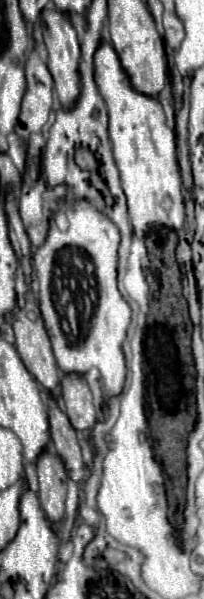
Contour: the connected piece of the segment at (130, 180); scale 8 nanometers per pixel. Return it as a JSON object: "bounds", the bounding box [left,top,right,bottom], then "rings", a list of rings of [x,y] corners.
{"bounds":[94,38,184,238],"rings":[[[102,38],[94,54],[94,80],[108,106],[108,132],[114,146],[114,160],[120,170],[124,194],[128,198],[130,224],[144,238],[150,228],[168,226],[180,230],[184,226],[182,178],[176,160],[174,132],[166,122],[164,108],[158,98],[136,92],[114,46]]]}

